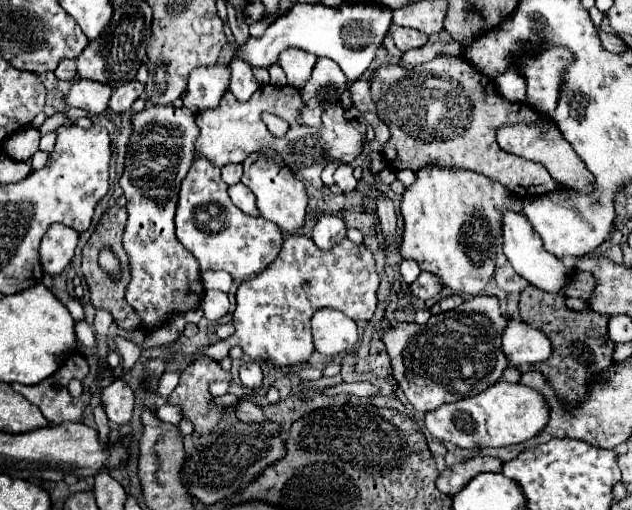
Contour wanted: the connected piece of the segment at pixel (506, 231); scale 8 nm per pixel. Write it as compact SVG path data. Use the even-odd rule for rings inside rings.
M504 211L502 215L502 241L504 241L504 255L508 257L510 265L518 275L522 275L526 281L530 281L534 287L548 291L548 293L560 293L564 283L570 277L570 271L562 265L560 259L550 255L544 245L540 235L530 227L530 221L524 219L524 213L516 211Z

